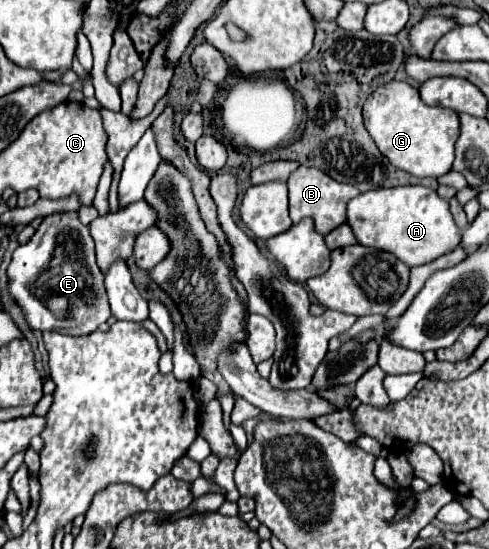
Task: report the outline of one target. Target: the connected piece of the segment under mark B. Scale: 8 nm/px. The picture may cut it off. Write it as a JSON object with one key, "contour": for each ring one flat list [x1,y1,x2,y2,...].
{"contour":[[300,166,296,172,290,174,288,178,288,196,290,196,290,218,294,224,298,224,302,218,312,218,314,228,318,234,326,236,330,230,346,222,346,204,350,198,358,196,360,192,354,190,352,186,334,182,328,174,324,174,318,168,308,168]]}

